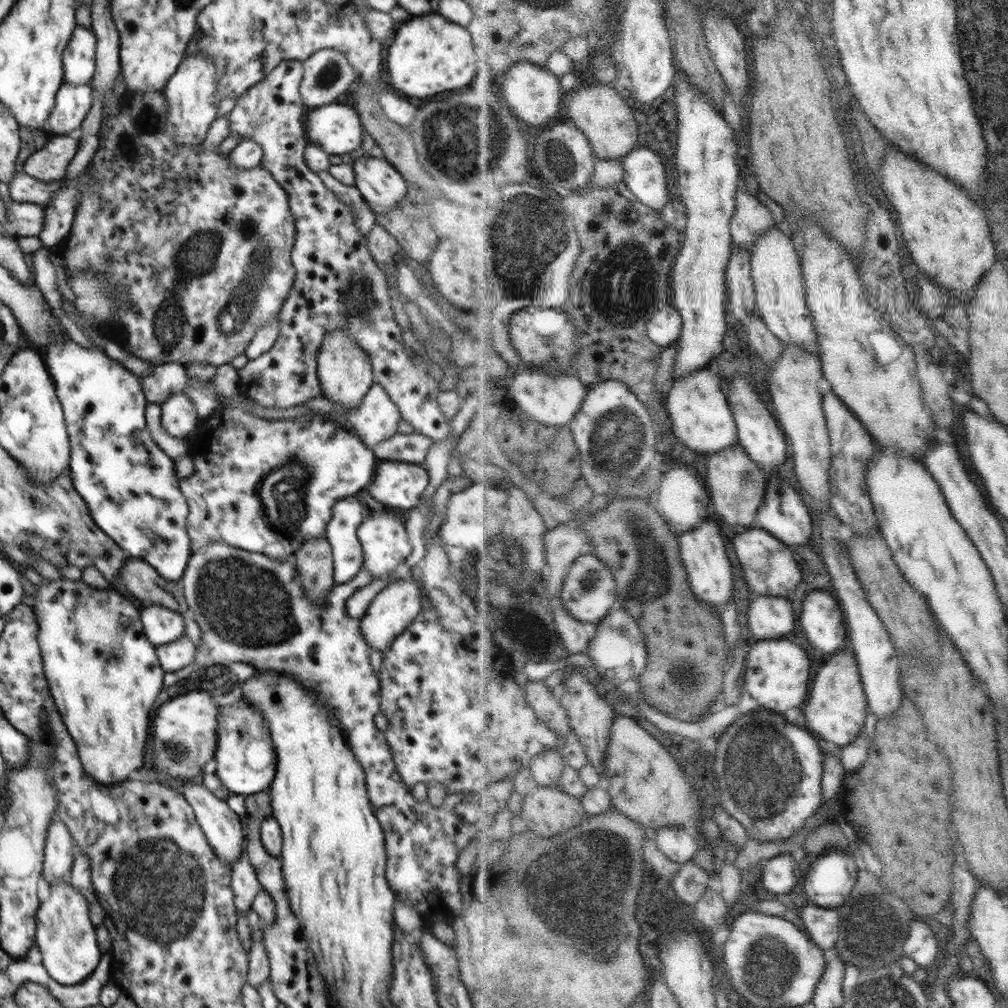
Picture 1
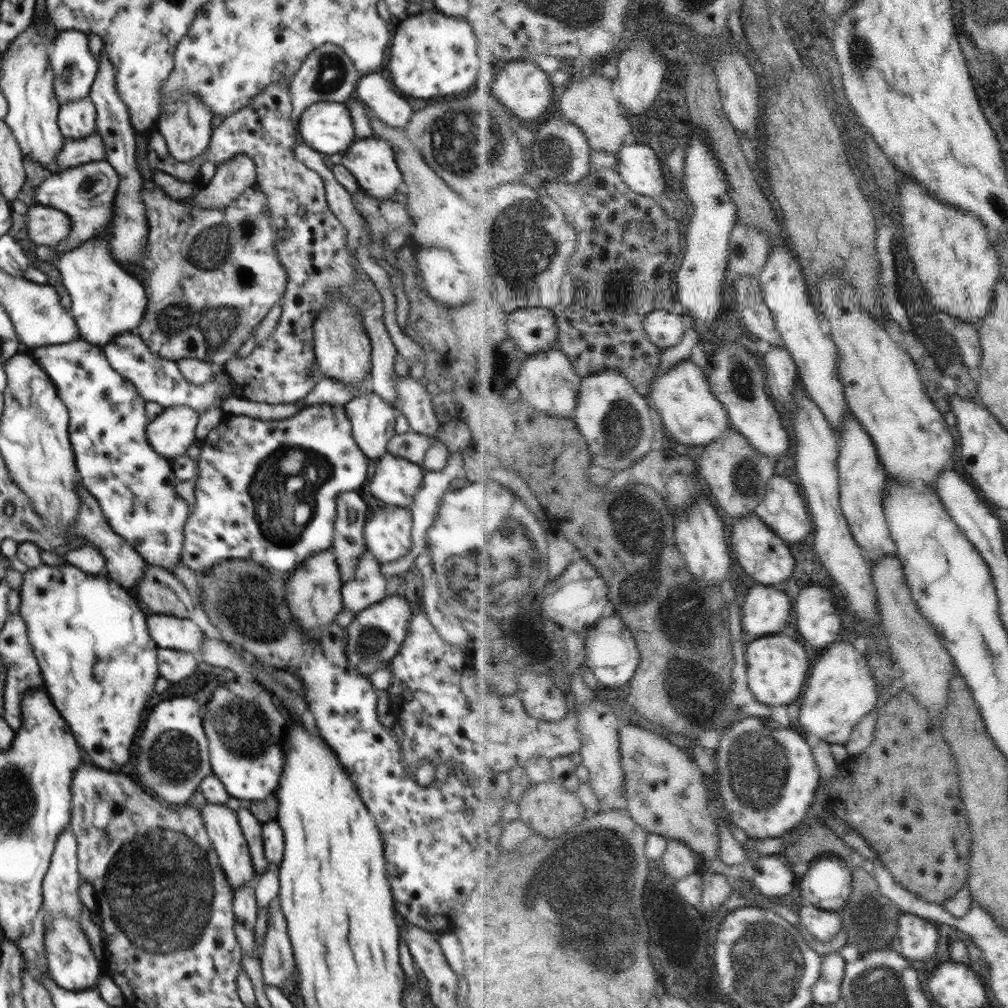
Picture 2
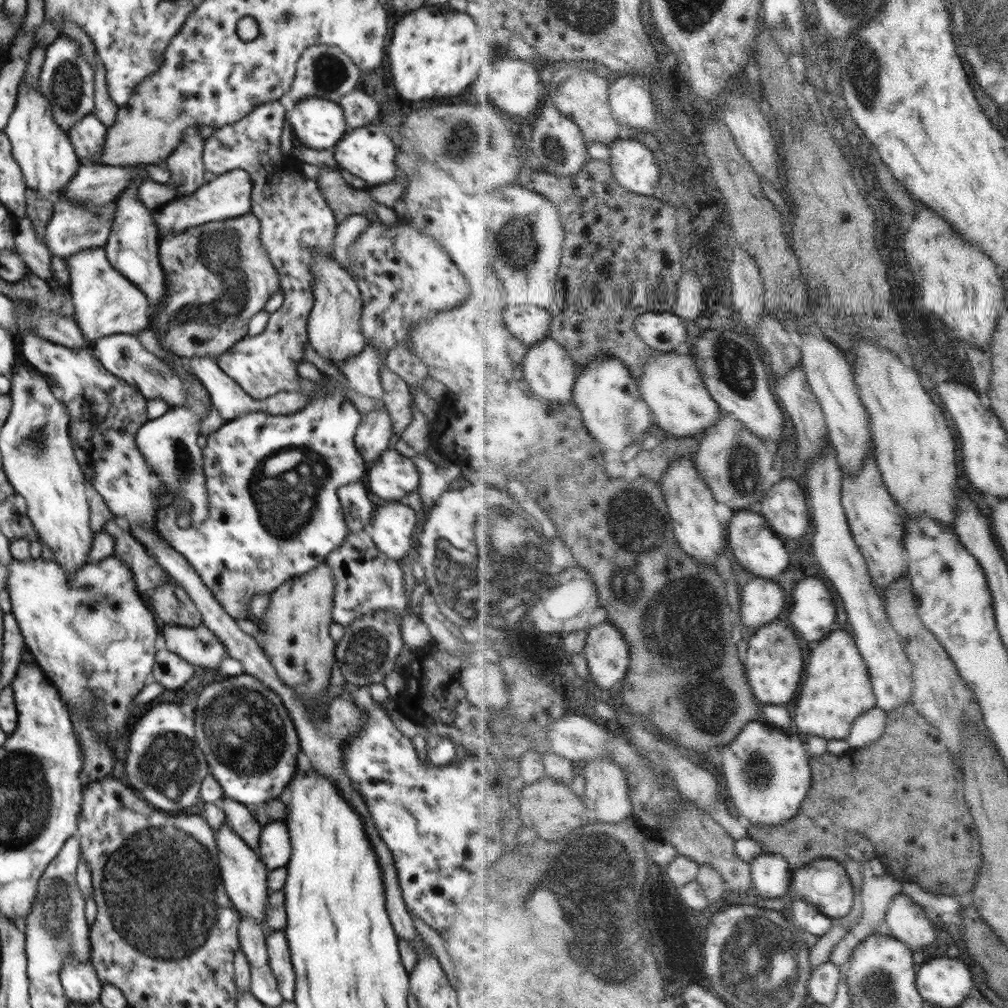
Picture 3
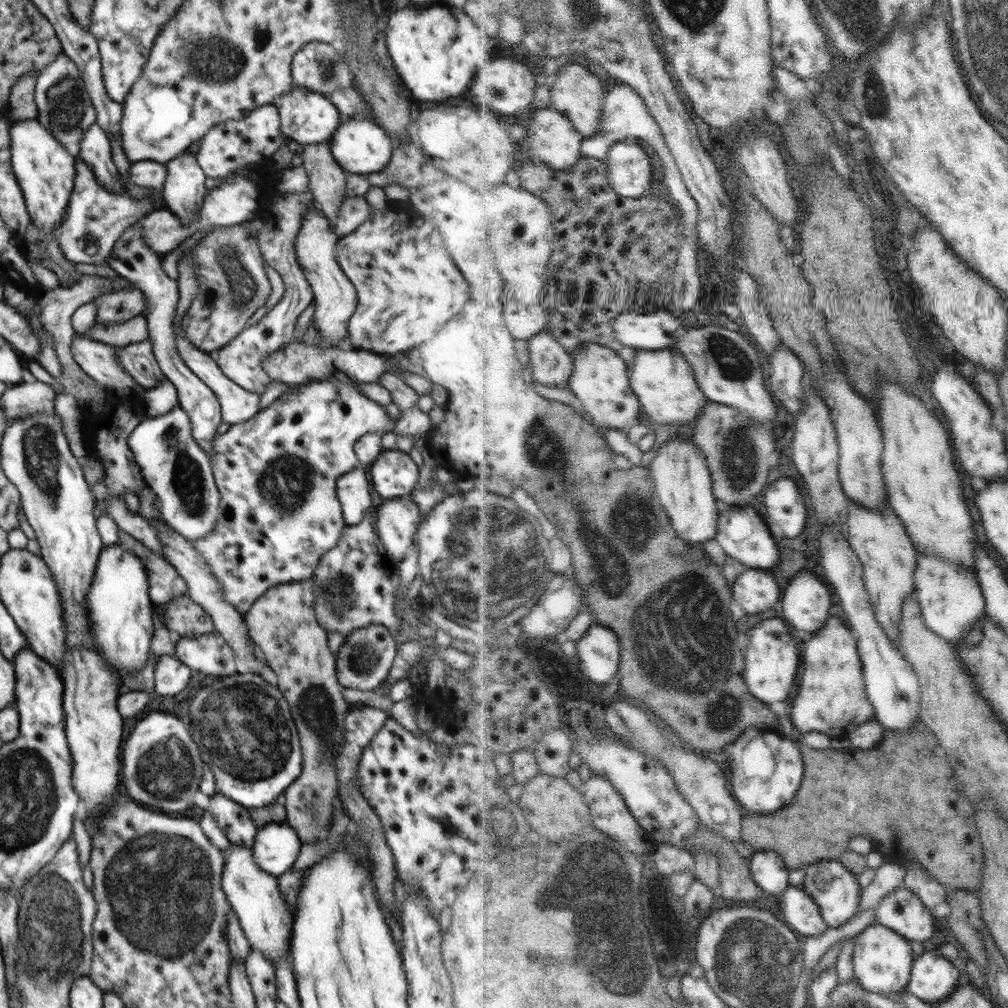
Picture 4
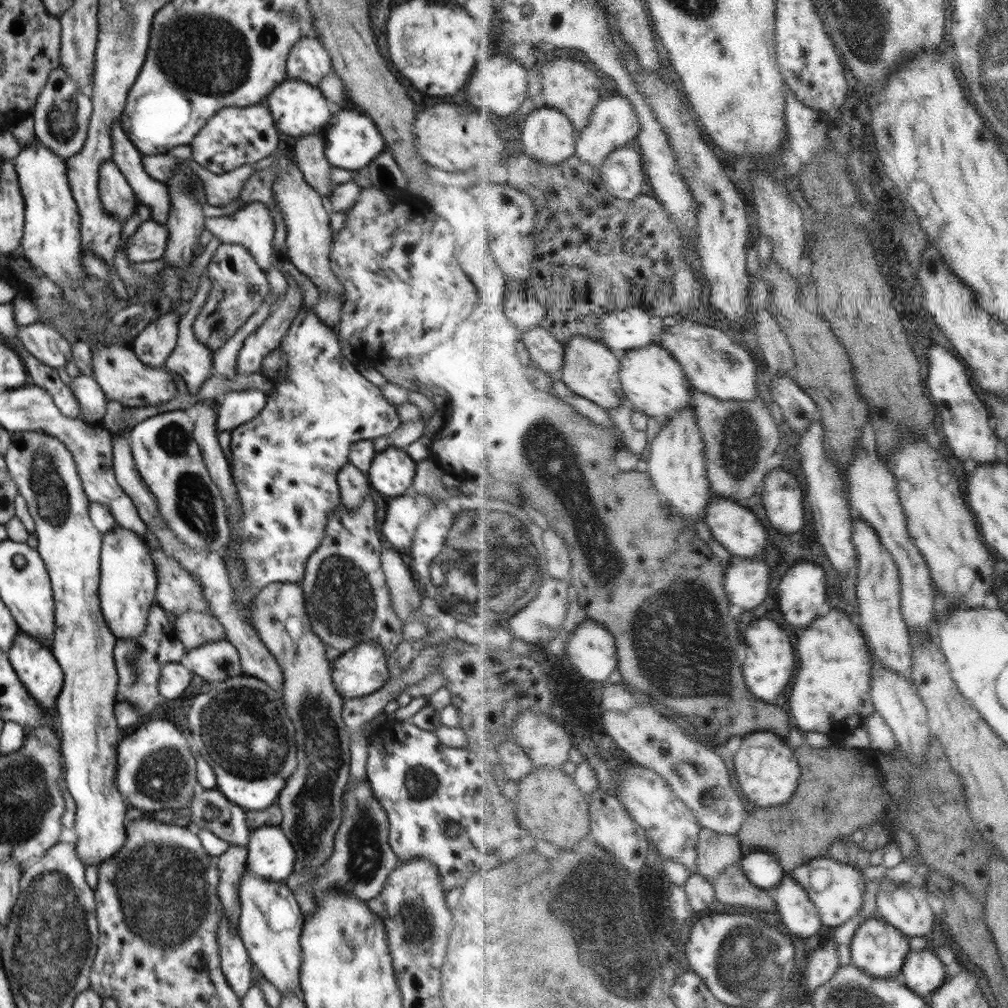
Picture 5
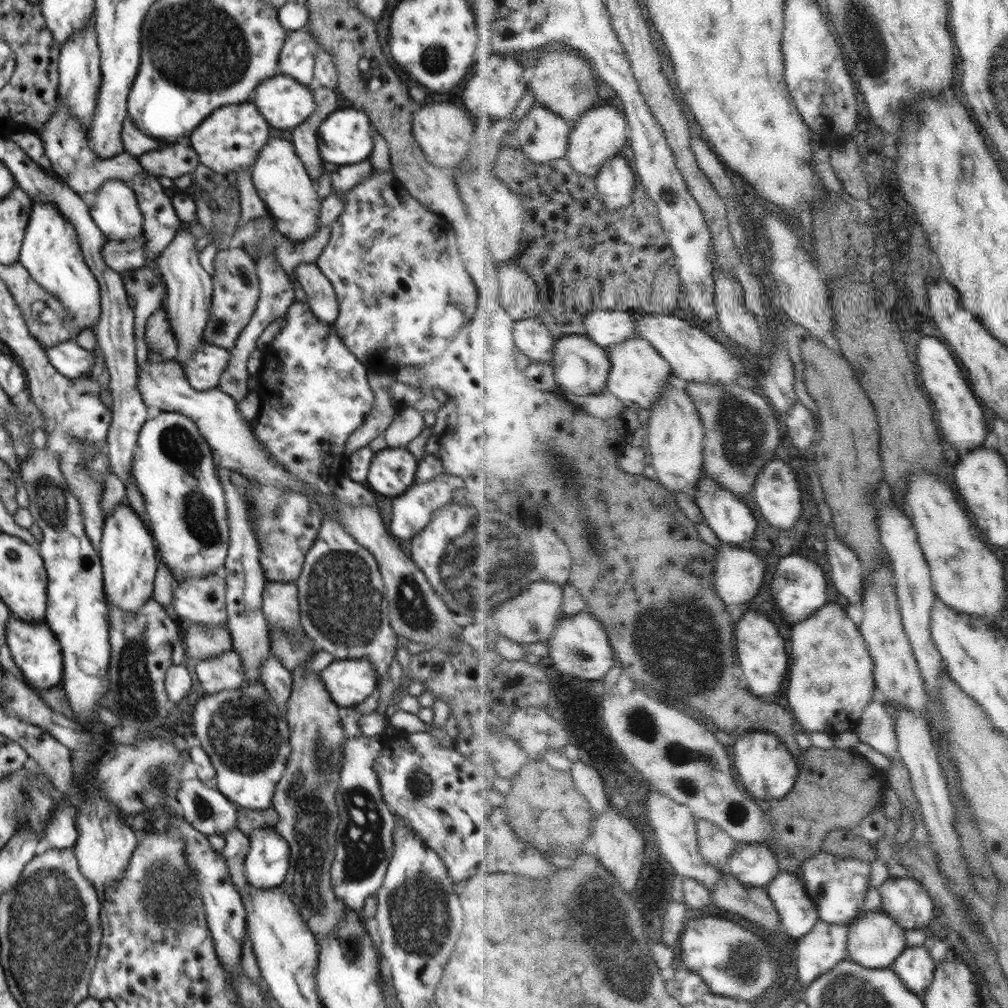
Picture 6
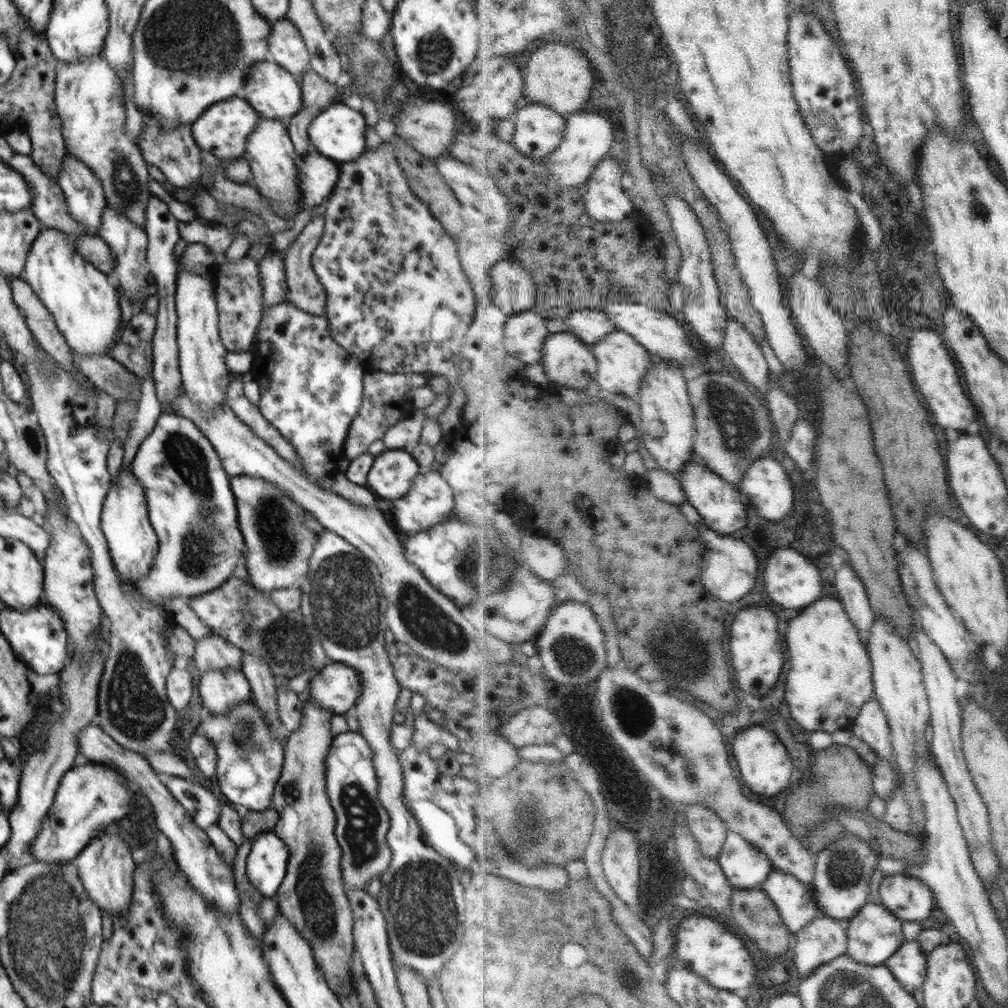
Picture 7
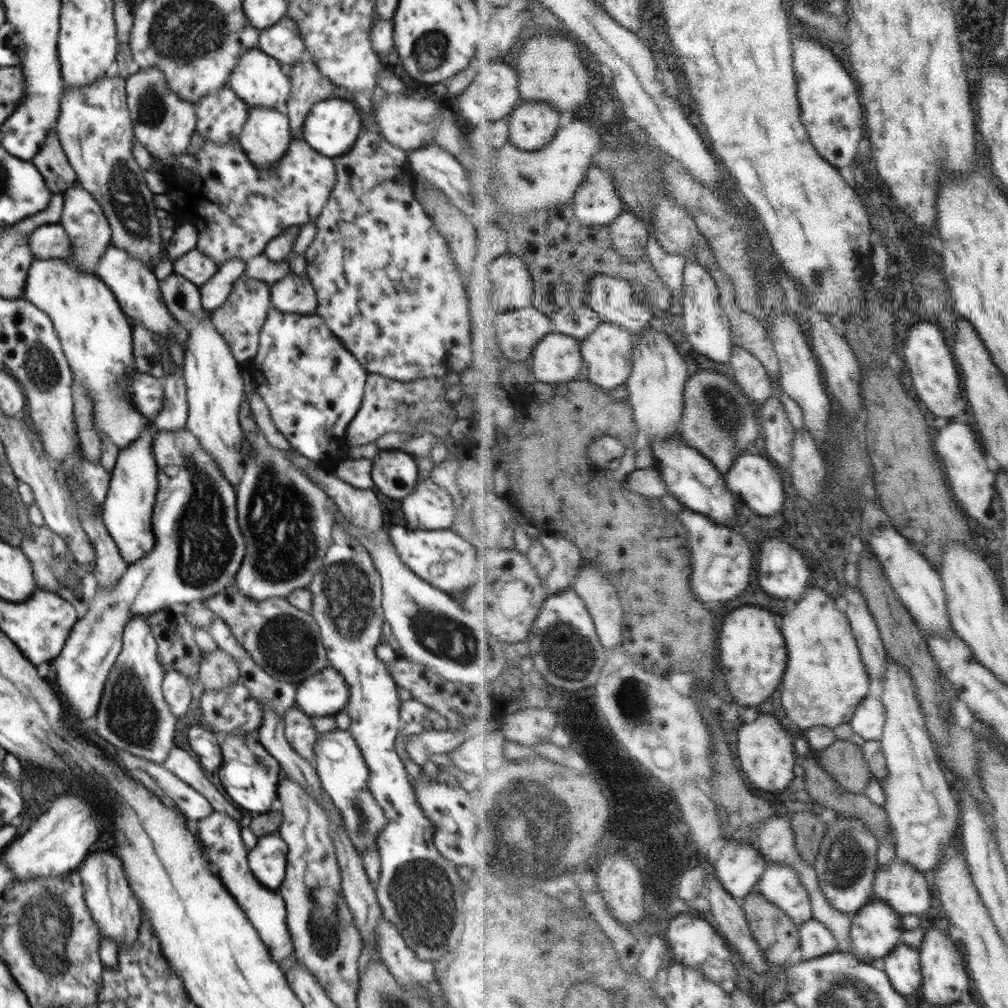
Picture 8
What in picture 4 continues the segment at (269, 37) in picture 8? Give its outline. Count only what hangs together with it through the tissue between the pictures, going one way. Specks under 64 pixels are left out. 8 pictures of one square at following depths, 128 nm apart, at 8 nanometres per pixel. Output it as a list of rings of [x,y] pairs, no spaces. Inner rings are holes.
[[[310,42],[292,58],[291,75],[295,86],[308,88],[326,97],[338,88],[354,87],[350,65],[337,45]]]

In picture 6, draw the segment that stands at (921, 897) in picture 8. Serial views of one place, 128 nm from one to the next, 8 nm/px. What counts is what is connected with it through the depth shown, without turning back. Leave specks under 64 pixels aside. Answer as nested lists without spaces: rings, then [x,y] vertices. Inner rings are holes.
[[[913,874],[890,877],[881,886],[884,910],[907,930],[923,930],[934,916],[934,902],[928,890]]]

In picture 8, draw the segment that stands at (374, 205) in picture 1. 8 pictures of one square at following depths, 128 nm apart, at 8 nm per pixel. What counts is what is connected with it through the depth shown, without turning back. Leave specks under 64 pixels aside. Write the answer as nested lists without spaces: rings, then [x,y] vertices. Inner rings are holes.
[[[335,96],[314,104],[302,126],[302,140],[315,151],[331,159],[334,156],[348,154],[363,130],[360,126],[366,126],[366,122],[360,122],[360,118],[364,116],[360,114],[360,110],[356,112],[356,108],[358,107],[355,102],[348,102],[346,99],[339,99]]]

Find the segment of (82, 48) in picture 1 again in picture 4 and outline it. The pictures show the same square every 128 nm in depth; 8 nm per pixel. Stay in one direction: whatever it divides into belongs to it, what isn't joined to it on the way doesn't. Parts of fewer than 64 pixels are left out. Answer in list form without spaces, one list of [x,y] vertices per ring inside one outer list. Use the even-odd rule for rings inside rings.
[[[58,53],[58,57],[38,72],[34,100],[37,105],[37,116],[44,127],[51,130],[52,135],[67,148],[82,141],[82,135],[97,118],[95,107],[86,90],[82,73],[76,63],[66,53]]]

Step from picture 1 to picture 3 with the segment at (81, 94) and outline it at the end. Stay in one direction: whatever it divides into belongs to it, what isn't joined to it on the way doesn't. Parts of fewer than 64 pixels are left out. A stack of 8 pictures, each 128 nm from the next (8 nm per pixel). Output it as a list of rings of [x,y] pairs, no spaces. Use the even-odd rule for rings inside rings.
[[[97,114],[82,116],[66,133],[79,159],[88,159],[89,164],[100,164],[98,157],[106,141],[107,128]]]

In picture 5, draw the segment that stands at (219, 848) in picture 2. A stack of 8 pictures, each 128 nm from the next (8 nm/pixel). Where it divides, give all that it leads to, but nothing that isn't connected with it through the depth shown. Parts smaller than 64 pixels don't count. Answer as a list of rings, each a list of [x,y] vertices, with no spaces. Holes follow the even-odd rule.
[[[245,867],[238,883],[238,900],[241,910],[238,936],[248,951],[254,969],[272,983],[282,996],[296,994],[302,999],[299,979],[302,954],[299,941],[305,916],[294,893],[284,882],[266,881]]]

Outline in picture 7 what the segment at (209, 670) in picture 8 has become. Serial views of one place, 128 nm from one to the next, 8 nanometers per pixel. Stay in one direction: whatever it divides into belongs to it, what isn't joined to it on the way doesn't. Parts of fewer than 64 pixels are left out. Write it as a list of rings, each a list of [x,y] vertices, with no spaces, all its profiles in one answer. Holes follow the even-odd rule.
[[[210,634],[195,641],[194,664],[199,674],[208,670],[242,670],[242,650],[218,634]]]

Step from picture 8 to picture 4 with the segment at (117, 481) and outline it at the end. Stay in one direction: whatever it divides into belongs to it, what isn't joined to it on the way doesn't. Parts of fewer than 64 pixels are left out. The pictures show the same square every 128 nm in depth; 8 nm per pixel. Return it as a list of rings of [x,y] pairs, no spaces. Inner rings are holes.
[[[117,544],[103,546],[92,575],[92,583],[85,595],[88,606],[88,628],[96,638],[96,648],[106,662],[118,672],[118,688],[121,694],[124,678],[140,672],[150,656],[150,642],[154,636],[152,605],[148,597],[148,574],[142,560]]]

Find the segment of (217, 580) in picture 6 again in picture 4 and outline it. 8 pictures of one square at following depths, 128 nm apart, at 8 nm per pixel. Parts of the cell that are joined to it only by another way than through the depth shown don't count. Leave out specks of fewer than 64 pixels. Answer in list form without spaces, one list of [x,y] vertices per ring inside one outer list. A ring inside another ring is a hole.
[[[119,529],[119,544],[126,548],[128,552],[134,552],[148,574],[148,597],[152,603],[167,604],[170,600],[178,596],[186,596],[185,580],[177,573],[177,570],[166,560],[156,556],[152,550],[148,550],[142,542]]]

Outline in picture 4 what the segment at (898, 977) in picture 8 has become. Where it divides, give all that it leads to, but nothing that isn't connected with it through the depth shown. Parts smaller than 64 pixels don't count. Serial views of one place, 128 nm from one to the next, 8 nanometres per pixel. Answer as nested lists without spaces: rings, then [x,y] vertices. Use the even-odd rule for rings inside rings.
[[[926,952],[918,957],[909,990],[926,1003],[938,1004],[958,988],[960,970],[940,952]]]

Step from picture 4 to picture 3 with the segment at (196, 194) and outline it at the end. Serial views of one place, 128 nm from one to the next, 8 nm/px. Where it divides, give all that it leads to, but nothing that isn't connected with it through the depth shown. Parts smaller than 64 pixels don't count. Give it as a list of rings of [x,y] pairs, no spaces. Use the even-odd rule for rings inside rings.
[[[198,125],[186,128],[182,133],[176,149],[166,157],[164,162],[169,170],[171,181],[176,185],[176,197],[180,198],[194,193],[204,181],[204,163],[202,160],[204,138]]]

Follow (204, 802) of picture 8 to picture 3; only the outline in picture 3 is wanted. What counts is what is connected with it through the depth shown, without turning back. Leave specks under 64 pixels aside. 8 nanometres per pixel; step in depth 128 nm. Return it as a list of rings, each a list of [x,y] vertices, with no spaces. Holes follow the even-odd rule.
[[[231,798],[221,799],[217,804],[224,809],[225,822],[230,830],[236,831],[238,836],[256,851],[263,826],[254,818],[250,807]]]

